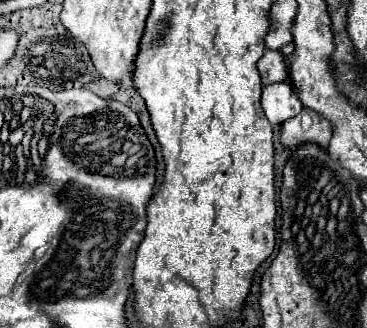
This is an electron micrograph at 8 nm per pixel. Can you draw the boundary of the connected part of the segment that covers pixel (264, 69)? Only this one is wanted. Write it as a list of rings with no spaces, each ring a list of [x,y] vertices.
[[[267,50],[263,54],[263,58],[257,62],[257,68],[261,72],[263,84],[287,80],[287,76],[289,76],[287,64],[285,64],[285,56],[279,50]]]

